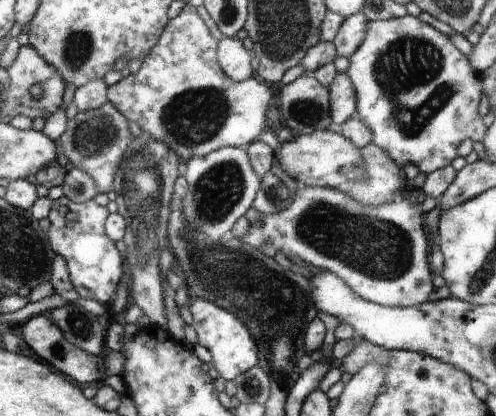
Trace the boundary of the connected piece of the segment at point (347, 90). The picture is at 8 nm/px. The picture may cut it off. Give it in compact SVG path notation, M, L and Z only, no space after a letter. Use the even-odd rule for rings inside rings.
M337 73L328 90L331 124L334 128L339 129L348 118L356 113L356 91L346 73Z

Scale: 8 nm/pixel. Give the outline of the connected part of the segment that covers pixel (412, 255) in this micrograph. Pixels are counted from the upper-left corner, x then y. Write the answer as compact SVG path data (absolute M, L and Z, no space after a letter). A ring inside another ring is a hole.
M297 182L291 192L290 204L276 214L262 215L258 224L251 224L246 236L239 238L246 246L256 250L262 248L264 242L272 242L272 246L280 250L288 260L301 264L312 264L314 268L322 268L334 272L342 278L364 300L391 307L413 307L425 303L434 290L430 278L430 266L424 258L424 226L422 226L422 206L418 196L423 192L412 188L409 196L400 202L382 204L382 206L366 206L352 196L344 194L341 188L306 186Z

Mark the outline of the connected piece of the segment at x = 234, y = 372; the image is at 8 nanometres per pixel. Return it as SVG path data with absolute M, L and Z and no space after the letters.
M193 297L189 309L192 313L191 326L197 334L199 344L208 348L216 371L225 380L235 380L240 374L258 364L256 341L252 338L251 332L248 332L248 327L244 326L235 314L230 314L223 307L208 300L202 300L202 297Z

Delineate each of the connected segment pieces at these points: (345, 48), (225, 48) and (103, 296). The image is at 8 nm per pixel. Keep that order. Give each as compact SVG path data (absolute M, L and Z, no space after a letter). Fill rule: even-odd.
M363 12L345 18L338 34L332 40L332 44L336 46L337 56L350 58L362 44L366 30L368 30L368 19Z
M222 37L218 44L219 65L228 78L236 82L244 82L252 77L250 62L255 60L250 52L242 46L242 40L233 37Z
M63 196L52 201L52 208L47 217L50 221L48 242L55 254L63 256L66 260L69 277L76 292L80 297L106 305L122 276L122 254L116 250L116 244L106 231L108 210L98 206L94 199L75 203ZM68 212L76 214L74 222L66 222Z

